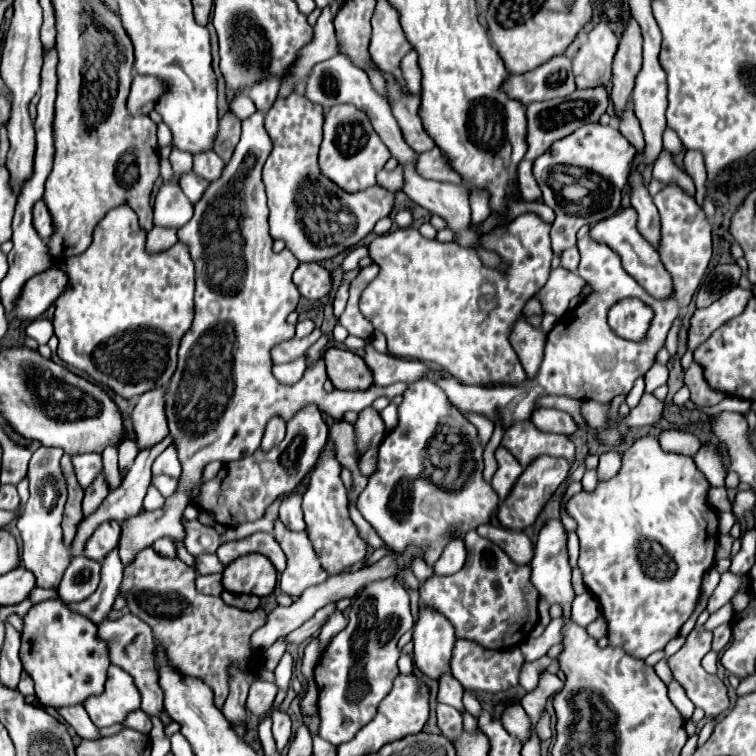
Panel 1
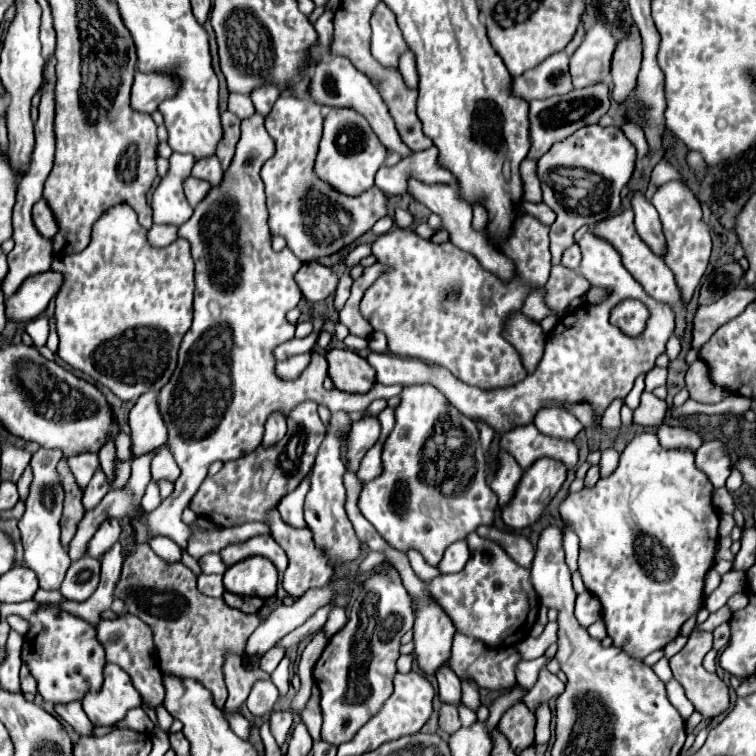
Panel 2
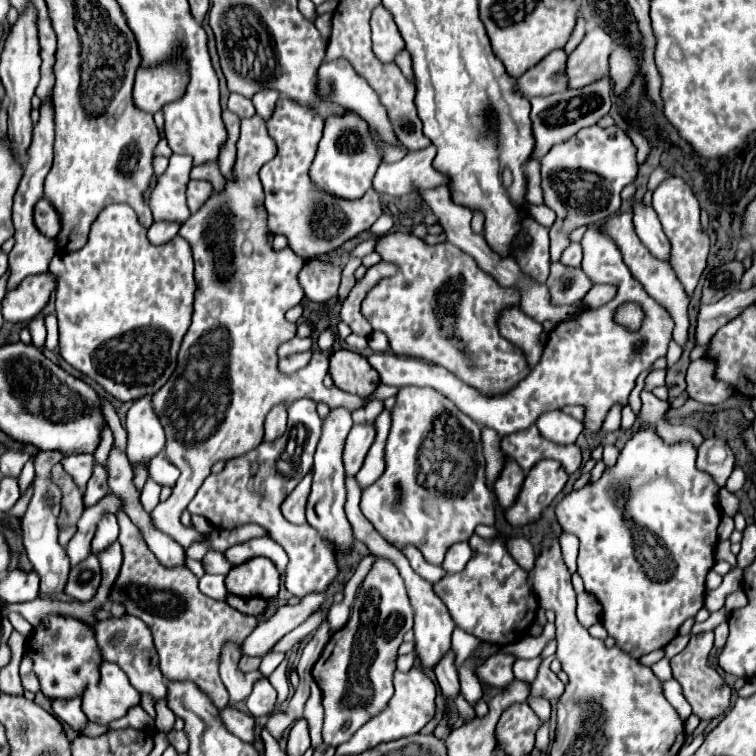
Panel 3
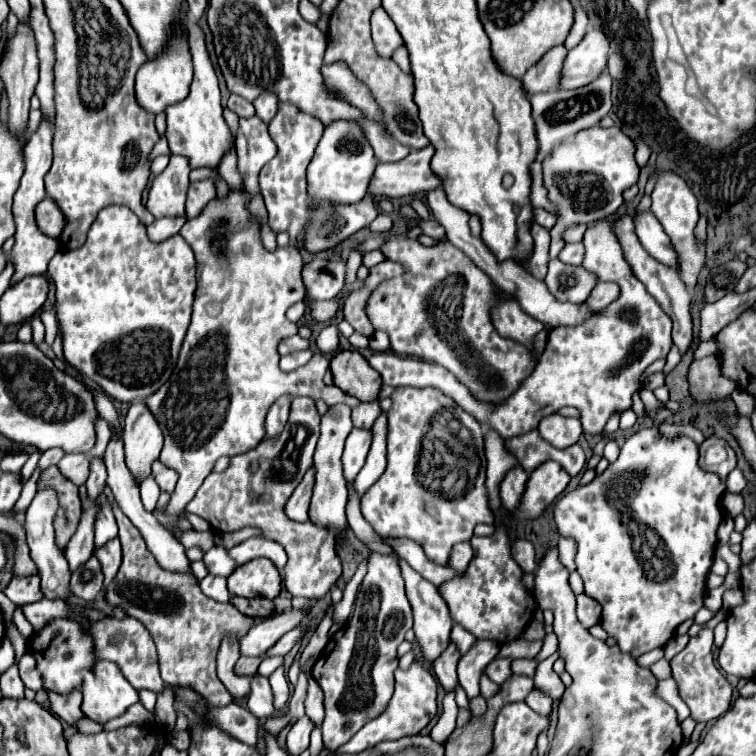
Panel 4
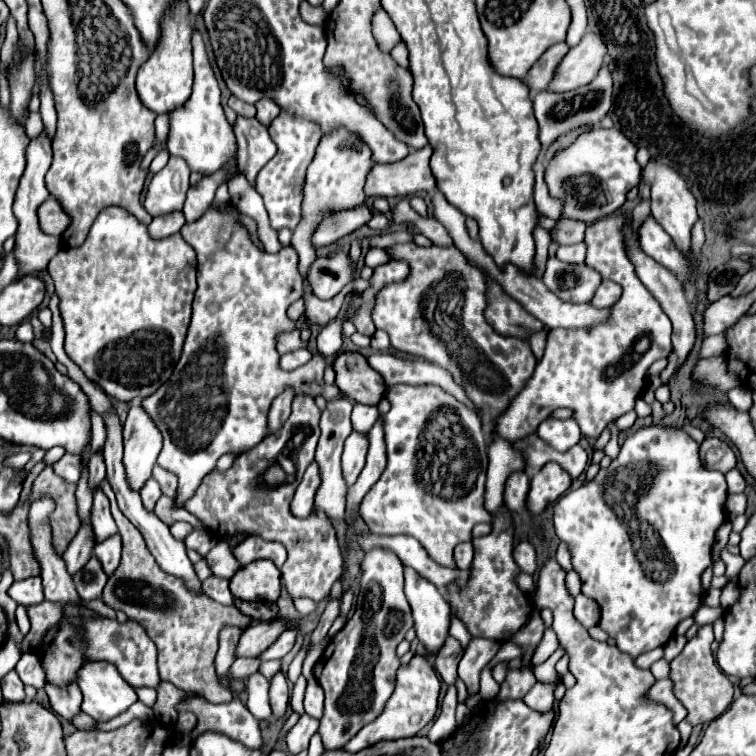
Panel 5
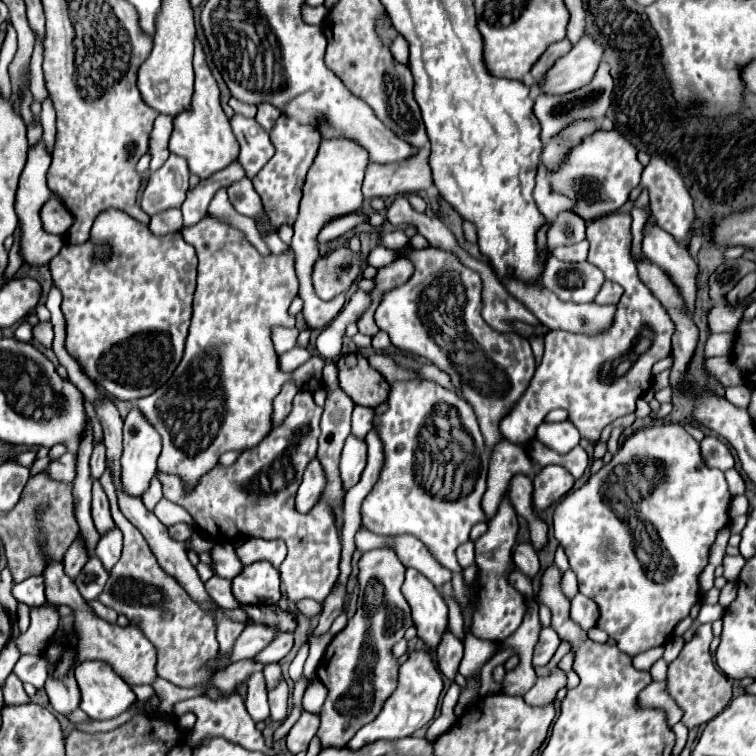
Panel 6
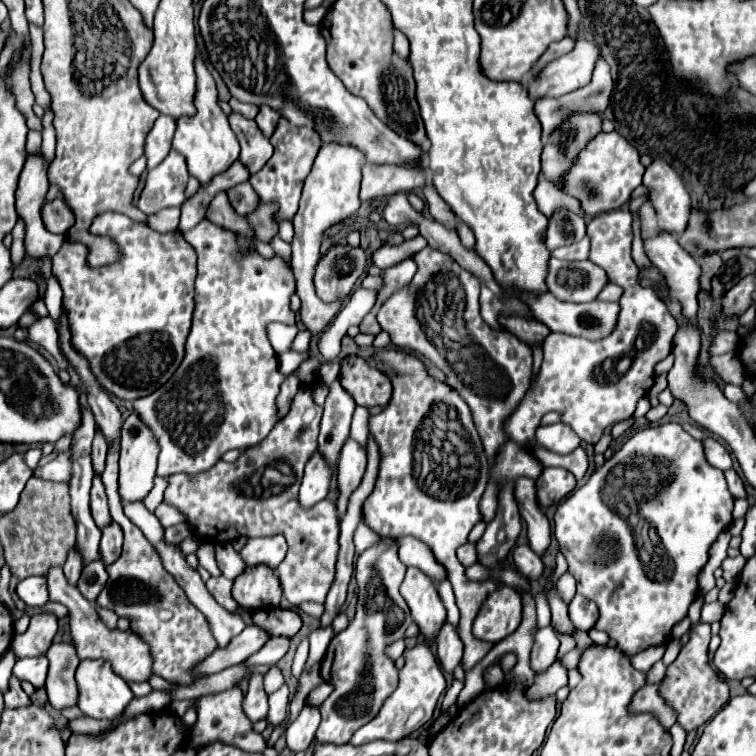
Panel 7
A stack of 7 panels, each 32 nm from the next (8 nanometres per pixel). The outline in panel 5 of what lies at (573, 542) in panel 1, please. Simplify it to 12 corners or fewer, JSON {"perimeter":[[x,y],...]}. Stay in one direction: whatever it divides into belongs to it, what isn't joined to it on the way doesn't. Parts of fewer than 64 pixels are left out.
{"perimeter":[[564,544],[556,550],[556,562],[562,570],[572,570],[569,548]]}

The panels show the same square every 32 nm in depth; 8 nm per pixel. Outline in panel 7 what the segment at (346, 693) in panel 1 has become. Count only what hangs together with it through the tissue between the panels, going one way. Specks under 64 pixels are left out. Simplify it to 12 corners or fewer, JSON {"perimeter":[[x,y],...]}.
{"perimeter":[[388,536],[356,560],[358,606],[322,662],[318,742],[346,744],[398,684],[412,624]]}

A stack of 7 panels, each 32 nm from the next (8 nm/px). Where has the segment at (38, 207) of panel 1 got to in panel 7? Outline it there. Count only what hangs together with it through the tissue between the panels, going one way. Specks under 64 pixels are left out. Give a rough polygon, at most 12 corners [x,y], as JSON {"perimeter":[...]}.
{"perimeter":[[64,198],[42,208],[48,232],[66,234],[74,224],[74,214]]}

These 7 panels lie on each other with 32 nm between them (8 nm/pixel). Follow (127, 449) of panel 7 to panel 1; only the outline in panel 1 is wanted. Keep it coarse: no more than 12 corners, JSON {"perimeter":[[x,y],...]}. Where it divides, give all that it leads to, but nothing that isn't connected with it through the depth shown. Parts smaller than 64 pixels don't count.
{"perimeter":[[164,390],[140,396],[132,410],[138,450],[168,436]]}

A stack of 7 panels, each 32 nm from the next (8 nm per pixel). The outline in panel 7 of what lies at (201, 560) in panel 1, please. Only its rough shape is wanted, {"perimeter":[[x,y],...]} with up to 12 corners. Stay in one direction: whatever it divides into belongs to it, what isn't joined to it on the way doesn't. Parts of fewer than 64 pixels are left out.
{"perimeter":[[232,544],[216,546],[222,576],[236,580],[248,566]]}

